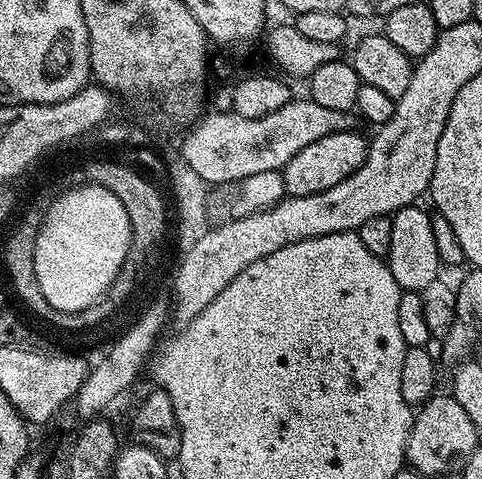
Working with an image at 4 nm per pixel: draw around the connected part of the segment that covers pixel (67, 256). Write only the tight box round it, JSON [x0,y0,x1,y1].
[33,184,130,313]

